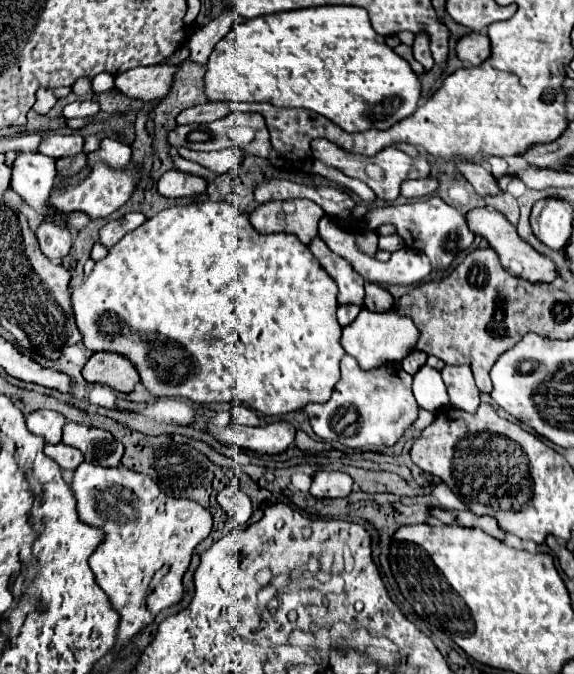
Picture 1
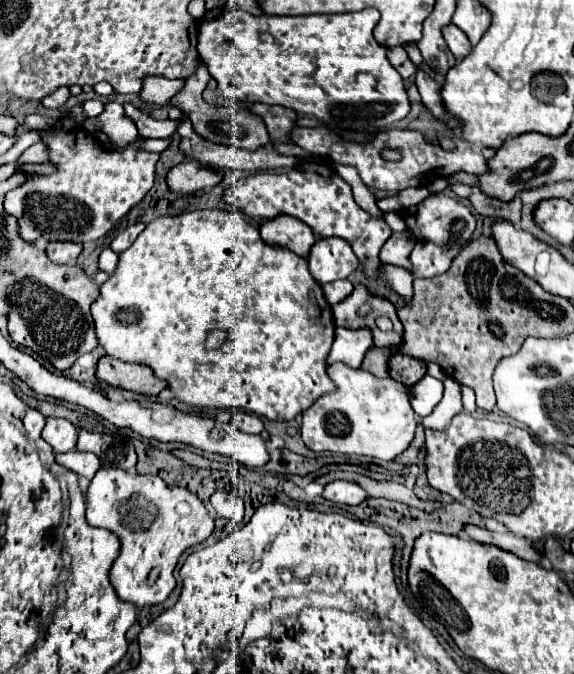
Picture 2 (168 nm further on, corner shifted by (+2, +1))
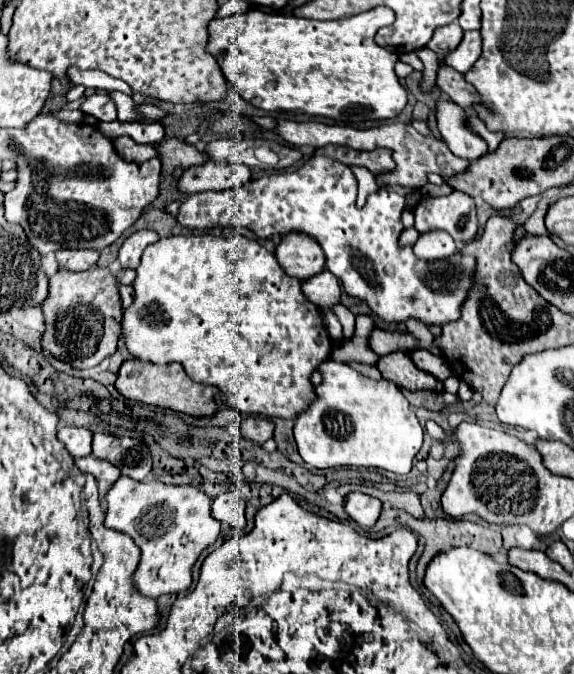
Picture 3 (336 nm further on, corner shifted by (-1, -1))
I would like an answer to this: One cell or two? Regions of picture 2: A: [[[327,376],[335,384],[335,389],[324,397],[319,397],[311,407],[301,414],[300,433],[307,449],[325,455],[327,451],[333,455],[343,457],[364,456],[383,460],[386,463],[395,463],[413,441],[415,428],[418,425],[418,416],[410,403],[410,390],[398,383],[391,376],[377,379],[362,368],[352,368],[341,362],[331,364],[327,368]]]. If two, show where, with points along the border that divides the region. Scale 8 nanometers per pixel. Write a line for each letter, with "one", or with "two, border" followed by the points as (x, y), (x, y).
A: one

